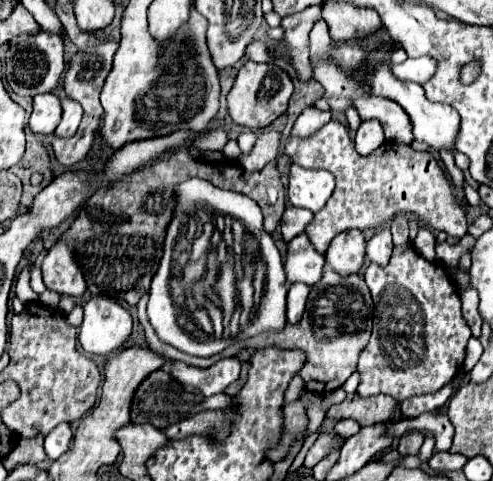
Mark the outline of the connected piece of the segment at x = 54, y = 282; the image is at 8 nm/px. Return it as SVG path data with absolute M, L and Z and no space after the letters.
M56 242L48 250L42 262L42 280L48 290L58 294L80 298L86 292L84 274L74 260L72 248L68 248L64 242Z

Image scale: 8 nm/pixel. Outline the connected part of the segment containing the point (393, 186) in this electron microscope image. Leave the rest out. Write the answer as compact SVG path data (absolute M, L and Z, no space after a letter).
M330 120L312 136L288 136L284 144L282 134L274 130L260 130L252 152L248 156L242 154L238 162L248 172L256 172L262 170L270 160L274 160L280 148L292 164L304 168L324 168L336 176L336 190L332 198L320 212L314 214L314 220L306 226L306 234L320 254L326 254L328 244L336 234L352 228L378 228L392 220L396 214L414 214L428 226L444 230L454 238L462 238L466 234L468 220L464 206L454 198L454 194L450 194L448 178L430 152L416 152L412 146L404 144L398 144L396 150L394 144L384 142L370 156L360 156L354 150L354 142L348 136L348 128L338 120Z

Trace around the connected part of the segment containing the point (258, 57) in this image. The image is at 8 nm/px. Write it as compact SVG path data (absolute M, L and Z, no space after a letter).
M256 40L248 46L246 50L246 58L252 60L252 62L268 62L268 50L266 50L266 44L262 40Z

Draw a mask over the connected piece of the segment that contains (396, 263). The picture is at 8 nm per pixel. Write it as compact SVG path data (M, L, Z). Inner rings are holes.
M412 242L396 246L390 262L382 268L378 264L370 264L364 272L364 280L370 288L374 300L374 328L368 346L362 350L358 360L360 384L358 396L376 396L388 394L394 400L404 400L418 394L430 394L448 384L460 370L464 362L466 344L470 340L470 328L460 312L460 296L452 280L448 278L444 266L438 262L424 260L418 252L414 252Z

